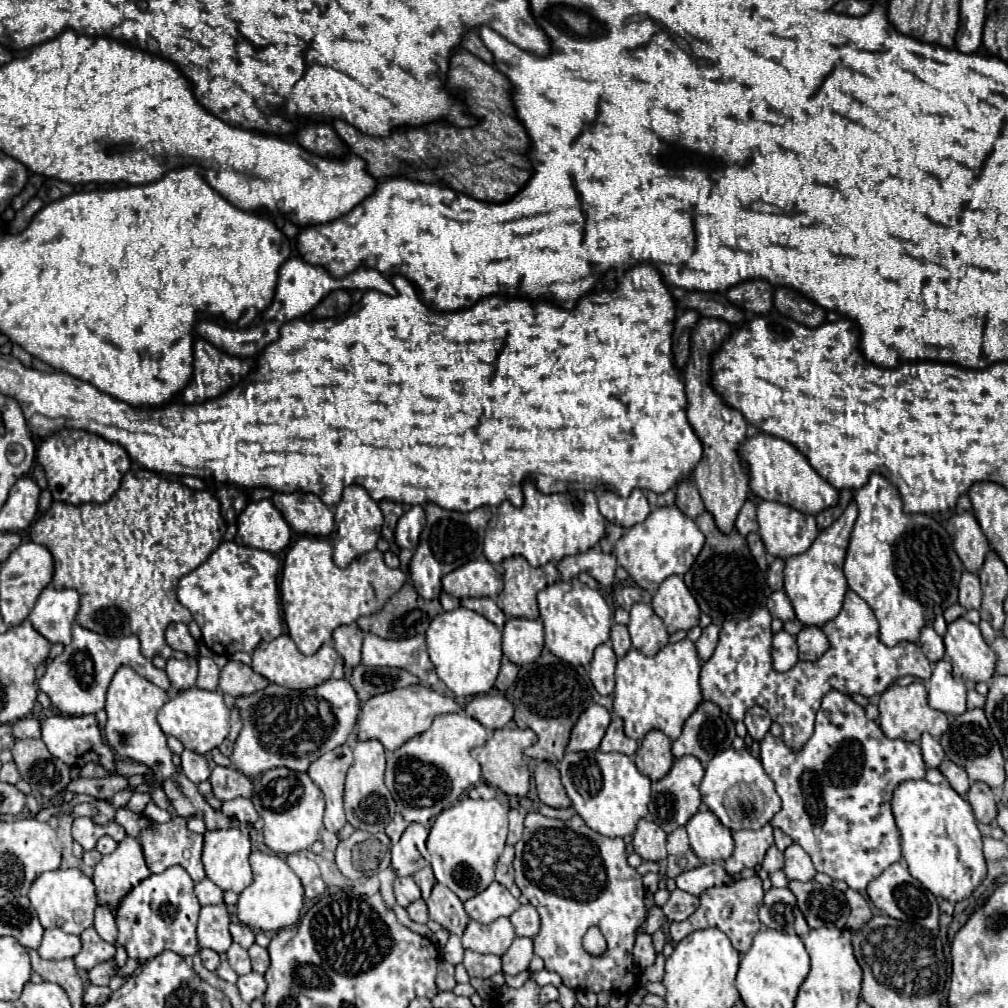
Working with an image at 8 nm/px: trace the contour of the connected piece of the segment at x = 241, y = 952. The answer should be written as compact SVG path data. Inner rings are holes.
M233 943L231 949L227 951L227 961L237 975L247 975L253 971L251 961L249 961L249 953L243 947L239 947L237 943Z

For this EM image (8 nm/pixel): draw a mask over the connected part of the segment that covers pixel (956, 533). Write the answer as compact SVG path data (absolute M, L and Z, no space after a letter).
M971 511L953 515L947 521L947 533L953 539L953 549L969 573L977 573L983 567L989 553L987 539Z

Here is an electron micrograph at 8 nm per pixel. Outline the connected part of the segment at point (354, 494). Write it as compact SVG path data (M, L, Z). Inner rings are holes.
M351 485L343 491L343 499L339 501L339 505L335 509L335 519L337 519L337 533L335 533L335 541L333 541L335 565L347 567L355 557L375 549L375 545L381 537L383 513L381 513L379 505L369 497L369 493L363 487Z

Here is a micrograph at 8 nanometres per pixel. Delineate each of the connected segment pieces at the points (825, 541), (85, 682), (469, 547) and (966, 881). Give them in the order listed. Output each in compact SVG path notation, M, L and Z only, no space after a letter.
M851 501L843 515L827 529L823 529L813 545L795 557L787 559L785 565L785 593L795 609L797 619L803 625L813 625L813 627L823 627L827 621L835 619L839 609L843 607L843 597L847 593L847 581L843 575L843 561L851 537L851 529L855 525L857 517L857 505Z
M73 623L71 635L73 635L73 641L65 647L65 651L61 655L57 655L53 661L47 663L47 671L39 681L39 689L49 695L53 707L57 707L63 715L89 715L89 713L97 713L99 709L103 709L107 687L109 687L115 671L121 665L135 669L141 677L159 685L167 693L171 693L171 695L177 693L171 687L165 671L153 667L151 661L141 655L139 639L135 635L107 637L107 635L93 633L89 629L83 629L77 623Z
M429 503L425 505L425 513L427 513L427 523L423 527L419 547L415 549L413 559L409 563L409 571L415 589L423 599L439 599L443 575L455 571L457 567L463 567L469 561L483 557L483 537L485 537L485 527L491 519L491 511L489 507L479 507L475 511L461 513Z
M919 779L899 783L893 791L891 807L901 831L903 859L909 865L909 873L935 897L943 897L951 903L967 899L987 877L981 833L975 825L971 805L957 795L947 781L931 785Z

